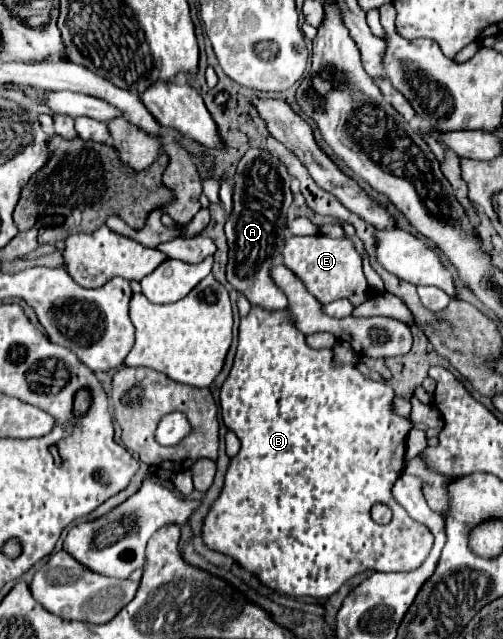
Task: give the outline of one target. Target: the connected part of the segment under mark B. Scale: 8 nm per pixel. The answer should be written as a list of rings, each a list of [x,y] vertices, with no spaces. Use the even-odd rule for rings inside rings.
[[[257,306],[251,308],[249,316],[241,320],[239,324],[239,344],[237,344],[237,354],[233,368],[227,376],[227,380],[221,386],[221,410],[223,410],[223,420],[227,428],[231,428],[237,438],[241,440],[241,450],[237,456],[231,458],[225,474],[225,484],[219,494],[219,498],[213,502],[209,508],[207,516],[203,518],[203,528],[201,528],[201,538],[205,546],[209,546],[215,552],[221,552],[229,558],[233,558],[241,568],[247,572],[255,574],[261,584],[267,588],[275,590],[277,594],[301,598],[301,596],[311,596],[311,598],[329,598],[335,594],[351,576],[363,572],[363,570],[377,570],[377,572],[403,572],[403,570],[413,570],[417,568],[425,556],[429,554],[433,546],[433,534],[419,522],[411,520],[397,502],[393,502],[391,496],[391,486],[399,478],[403,470],[403,460],[405,460],[405,436],[413,428],[409,418],[401,418],[391,410],[391,400],[395,398],[395,392],[389,384],[385,382],[373,382],[365,380],[361,372],[355,366],[333,366],[331,364],[331,350],[313,350],[305,346],[305,336],[293,328],[291,322],[287,322],[285,310],[279,312],[265,312]],[[377,502],[385,502],[389,510],[393,512],[393,518],[389,524],[377,524],[371,518],[371,508]]]

